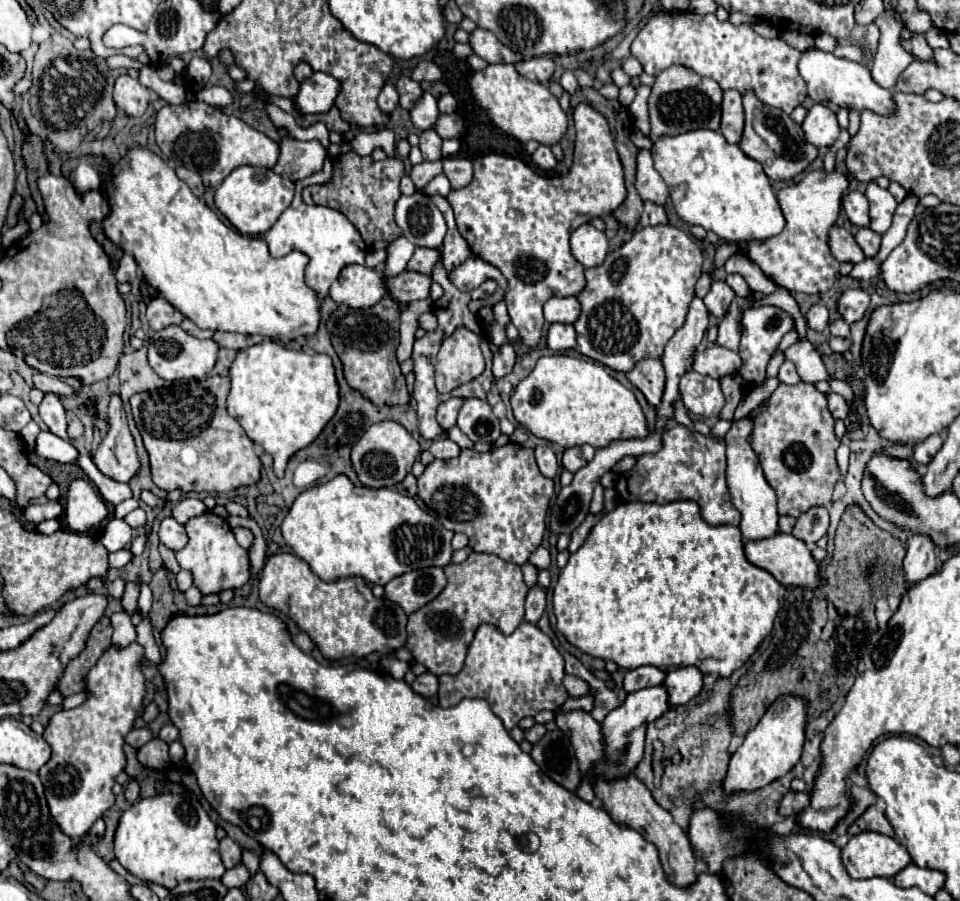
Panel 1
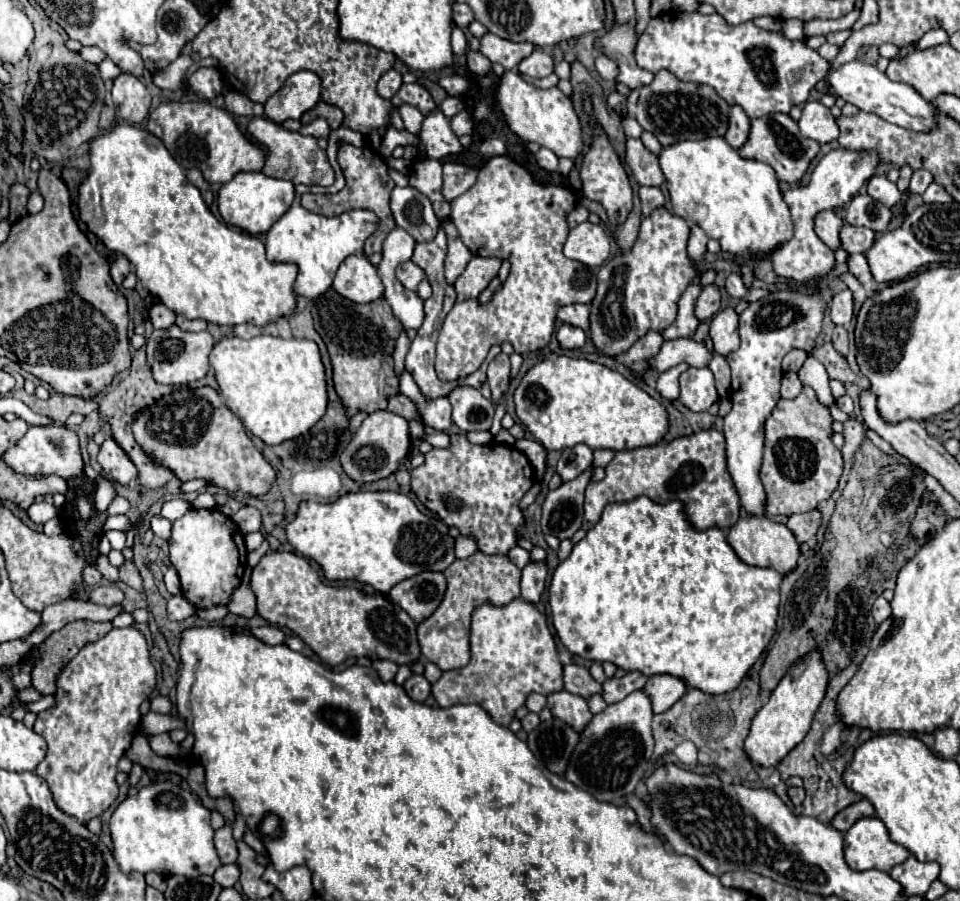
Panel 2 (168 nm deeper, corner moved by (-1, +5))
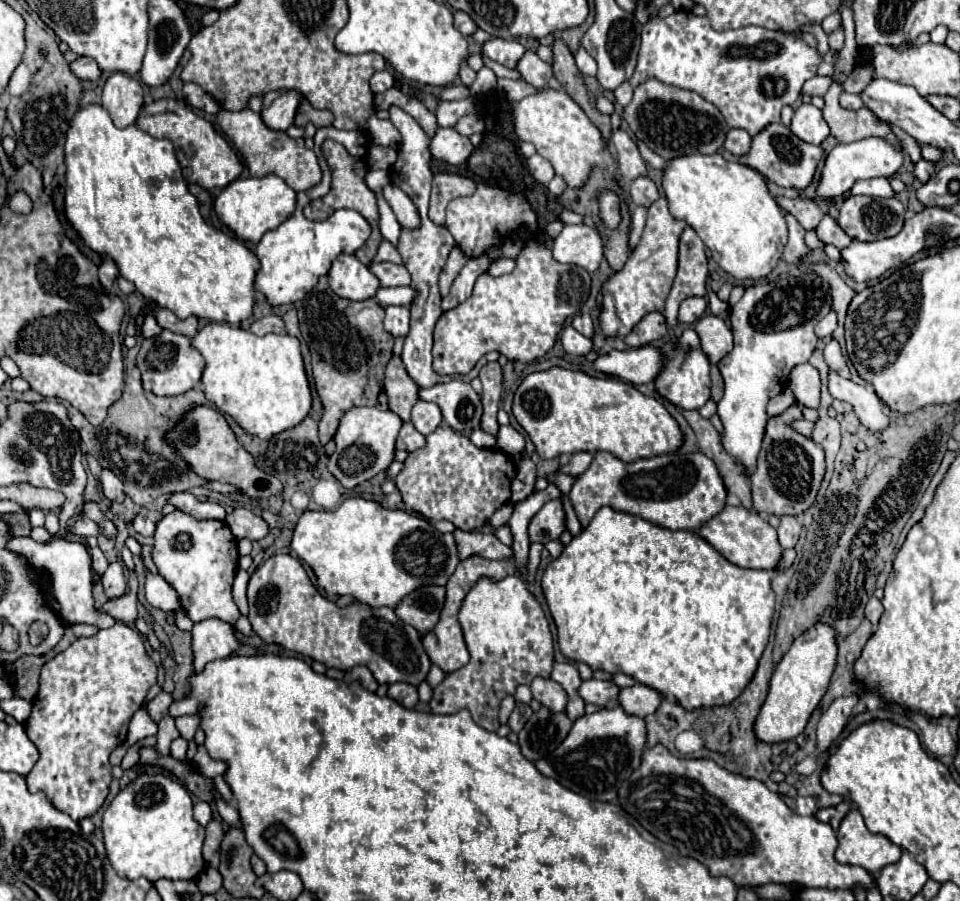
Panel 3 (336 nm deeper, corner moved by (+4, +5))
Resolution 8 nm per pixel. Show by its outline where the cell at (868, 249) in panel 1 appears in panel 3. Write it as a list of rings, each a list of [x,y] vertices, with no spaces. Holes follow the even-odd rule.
[[[825,215],[823,217],[823,221],[819,223],[819,229],[817,229],[817,237],[825,243],[825,245],[835,245],[837,249],[845,249],[845,247],[849,247],[855,239],[853,237],[849,237],[841,227],[839,227],[839,223],[831,217],[831,215]]]

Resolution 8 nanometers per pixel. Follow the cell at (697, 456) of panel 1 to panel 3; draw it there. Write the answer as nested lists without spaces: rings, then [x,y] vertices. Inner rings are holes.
[[[599,451],[595,453],[591,467],[577,477],[569,499],[583,529],[603,505],[611,505],[613,509],[639,515],[667,529],[697,531],[723,511],[727,491],[713,459],[701,451],[687,455],[655,455],[631,463],[621,461],[609,451]]]

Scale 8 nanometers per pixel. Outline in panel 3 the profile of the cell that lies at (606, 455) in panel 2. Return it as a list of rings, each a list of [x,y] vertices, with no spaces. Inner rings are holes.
[[[575,453],[575,455],[571,455],[569,459],[563,461],[563,465],[561,465],[559,471],[571,473],[571,475],[581,475],[581,473],[587,471],[587,467],[591,465],[591,461],[593,461],[591,453]]]

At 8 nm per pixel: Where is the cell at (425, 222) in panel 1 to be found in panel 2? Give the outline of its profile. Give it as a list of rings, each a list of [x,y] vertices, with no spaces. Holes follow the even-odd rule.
[[[394,187],[390,209],[398,227],[406,229],[416,241],[432,241],[438,231],[438,219],[432,203],[414,187]]]

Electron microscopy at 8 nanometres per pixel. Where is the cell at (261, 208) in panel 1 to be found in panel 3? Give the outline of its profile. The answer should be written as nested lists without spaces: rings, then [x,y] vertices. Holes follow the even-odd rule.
[[[275,175],[267,177],[245,177],[231,181],[214,201],[214,209],[217,217],[243,241],[257,243],[265,231],[271,231],[279,227],[293,211],[295,211],[295,199],[297,193]]]

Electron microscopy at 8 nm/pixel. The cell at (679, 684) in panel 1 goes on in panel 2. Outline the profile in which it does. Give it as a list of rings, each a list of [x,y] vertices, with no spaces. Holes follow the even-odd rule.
[[[652,675],[652,677],[648,677],[642,691],[652,701],[652,711],[664,713],[686,693],[686,685],[684,685],[684,681],[680,681],[672,675]]]

